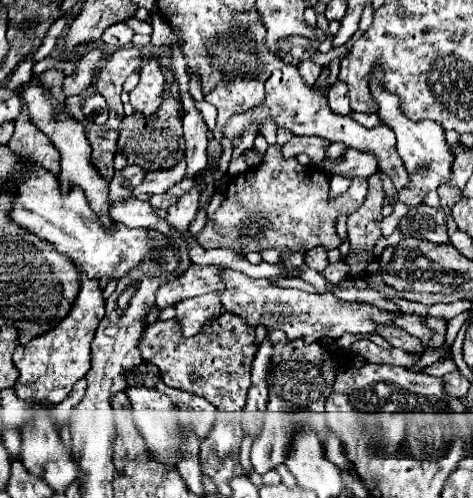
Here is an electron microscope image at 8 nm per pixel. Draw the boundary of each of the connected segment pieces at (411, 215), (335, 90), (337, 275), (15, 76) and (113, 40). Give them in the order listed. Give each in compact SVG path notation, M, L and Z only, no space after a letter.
M426 203L410 207L410 211L400 219L400 233L402 237L416 237L432 243L450 243L446 213Z
M336 81L328 91L328 105L338 115L350 115L350 103L348 103L348 87L344 83Z
M342 255L342 257L340 257L340 261L330 263L330 265L322 271L322 275L326 277L326 281L328 281L328 283L340 283L340 281L344 281L344 279L348 277L348 273L350 273L348 255Z
M30 53L24 61L18 63L16 71L12 73L12 79L10 79L8 87L10 87L12 91L16 91L22 83L28 83L28 81L32 79L32 67L34 67L34 53Z
M114 23L114 25L110 25L110 27L102 33L102 41L104 41L106 45L110 45L110 47L120 49L120 47L130 45L132 35L134 35L134 31L132 31L126 23Z

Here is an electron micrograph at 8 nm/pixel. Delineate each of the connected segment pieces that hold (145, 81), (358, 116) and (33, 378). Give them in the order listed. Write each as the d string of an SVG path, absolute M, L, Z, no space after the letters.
M150 57L140 67L140 83L130 91L130 103L134 111L142 113L146 119L154 119L164 99L166 77L160 69L158 57Z
M352 113L352 117L364 127L378 127L380 125L380 117L376 113Z
M82 271L78 273L82 277L82 285L68 315L62 321L58 321L52 327L52 331L46 331L30 339L26 345L20 345L14 351L14 365L20 371L16 383L16 395L20 399L48 401L50 405L56 405L64 401L72 385L90 371L92 335L96 333L100 319L104 317L104 297L98 279L88 279Z

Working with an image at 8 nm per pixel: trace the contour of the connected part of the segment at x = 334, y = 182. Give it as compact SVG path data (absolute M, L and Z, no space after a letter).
M338 175L330 177L330 197L332 199L342 195L348 187L350 187L350 179L344 179L344 177L338 177Z

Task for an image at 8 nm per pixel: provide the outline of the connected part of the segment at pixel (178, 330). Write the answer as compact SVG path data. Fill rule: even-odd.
M224 313L194 337L184 337L180 321L176 319L154 321L144 331L140 351L144 361L158 365L160 377L168 387L204 397L220 411L240 411L246 405L252 361L258 351L254 339L254 329L240 315Z

